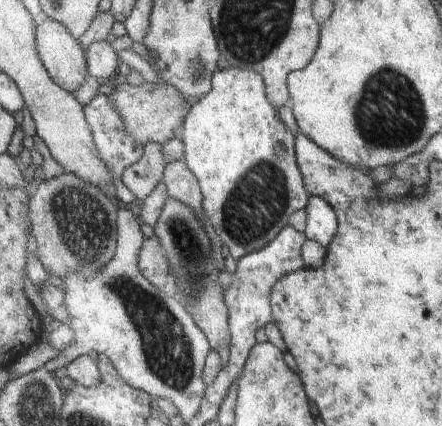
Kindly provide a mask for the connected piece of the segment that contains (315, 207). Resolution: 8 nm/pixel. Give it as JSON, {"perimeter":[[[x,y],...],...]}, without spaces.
{"perimeter":[[[308,196],[305,209],[306,239],[319,243],[324,249],[337,233],[333,209],[318,196]]]}

